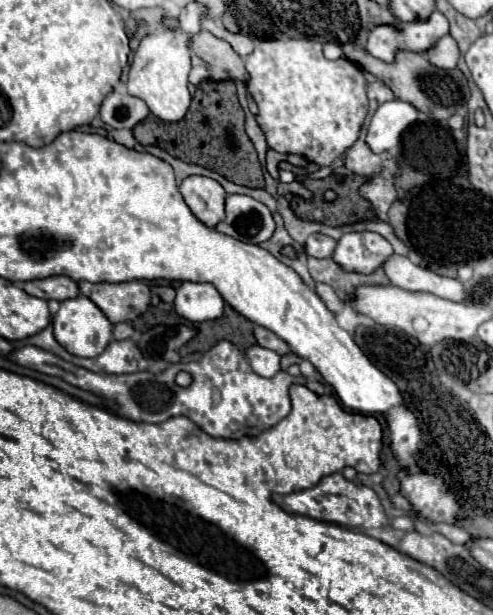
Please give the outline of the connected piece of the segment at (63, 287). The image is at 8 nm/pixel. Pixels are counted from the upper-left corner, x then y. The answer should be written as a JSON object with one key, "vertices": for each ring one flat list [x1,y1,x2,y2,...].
{"vertices":[[48,277,48,279,40,279,40,281,18,283,18,287,22,287,28,295,34,295,40,299,64,301,64,299,72,299,72,297,80,295,78,283,70,277]]}

